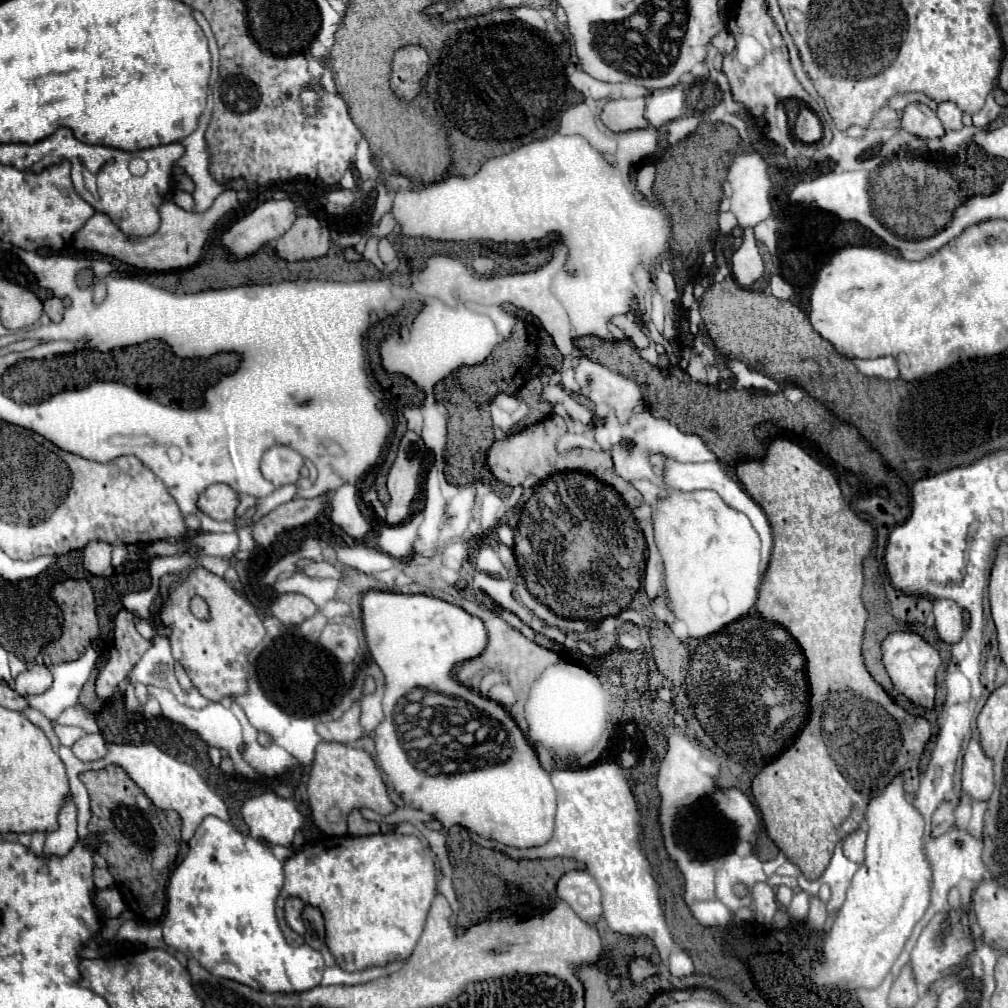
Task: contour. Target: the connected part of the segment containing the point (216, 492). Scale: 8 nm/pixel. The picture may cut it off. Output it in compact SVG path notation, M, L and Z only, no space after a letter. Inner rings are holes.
M212 484L200 498L198 510L214 520L234 520L234 510L238 506L238 494L226 484Z

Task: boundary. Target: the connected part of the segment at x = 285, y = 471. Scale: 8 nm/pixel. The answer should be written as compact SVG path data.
M272 446L264 452L260 470L266 480L270 480L274 486L294 484L300 478L300 468L304 464L304 458L288 448L288 446Z

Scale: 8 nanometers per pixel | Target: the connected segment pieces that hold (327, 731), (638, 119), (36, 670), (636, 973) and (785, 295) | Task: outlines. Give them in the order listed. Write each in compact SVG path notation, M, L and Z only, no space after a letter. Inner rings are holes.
M354 704L348 712L344 712L344 716L340 720L334 720L328 724L318 724L316 730L326 742L352 744L354 740L364 736L364 730L358 722L358 716L360 716L360 708L358 708L358 704Z
M646 98L610 100L604 104L604 108L600 112L600 120L612 132L646 128L648 120L644 118L644 106L646 106Z
M34 664L16 676L16 692L22 696L44 694L52 686L52 674L44 664Z
M636 956L634 960L628 962L628 974L630 974L630 980L634 984L642 984L646 978L656 976L658 970L648 956Z
M772 274L770 276L770 290L772 290L772 294L776 296L776 298L782 298L782 300L788 300L788 298L792 298L792 286L782 278L782 276L778 276L778 274Z

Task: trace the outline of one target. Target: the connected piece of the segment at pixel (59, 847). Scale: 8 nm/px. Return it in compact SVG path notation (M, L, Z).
M72 796L66 798L64 806L60 808L58 814L58 828L46 834L46 844L44 844L44 856L64 856L70 852L70 848L76 844L76 804L72 802Z

